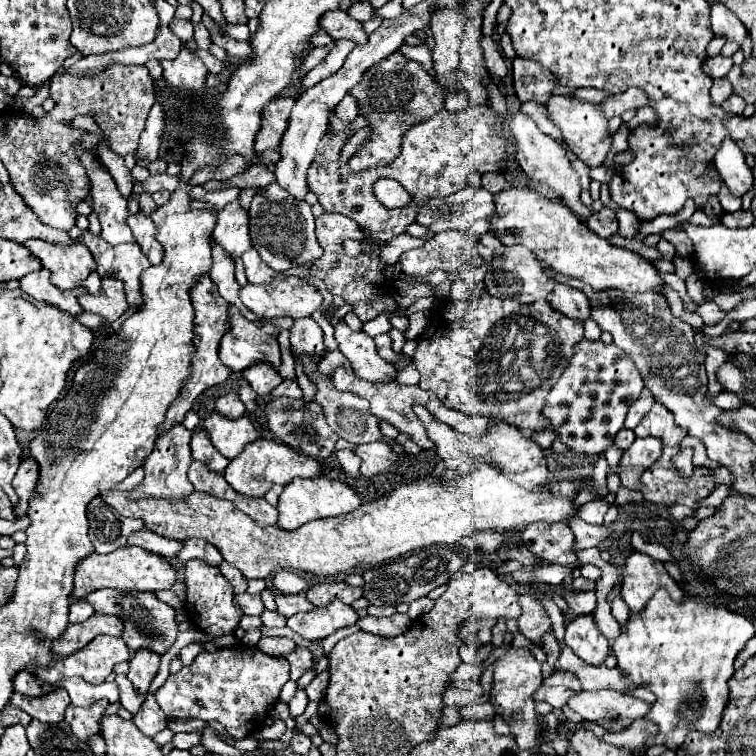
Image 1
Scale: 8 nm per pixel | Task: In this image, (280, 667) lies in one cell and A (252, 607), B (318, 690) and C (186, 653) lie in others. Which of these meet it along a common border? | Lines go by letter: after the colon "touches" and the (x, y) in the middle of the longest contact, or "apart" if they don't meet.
A: apart
B: apart
C: touches (193, 658)

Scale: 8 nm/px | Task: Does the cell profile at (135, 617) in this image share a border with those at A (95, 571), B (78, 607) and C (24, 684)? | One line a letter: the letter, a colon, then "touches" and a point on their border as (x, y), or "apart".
A: touches (121, 589)
B: touches (90, 604)
C: apart

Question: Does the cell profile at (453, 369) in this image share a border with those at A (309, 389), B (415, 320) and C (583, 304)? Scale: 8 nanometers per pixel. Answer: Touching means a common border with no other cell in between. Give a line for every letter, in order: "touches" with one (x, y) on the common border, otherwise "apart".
A: apart
B: touches (424, 327)
C: touches (574, 319)

